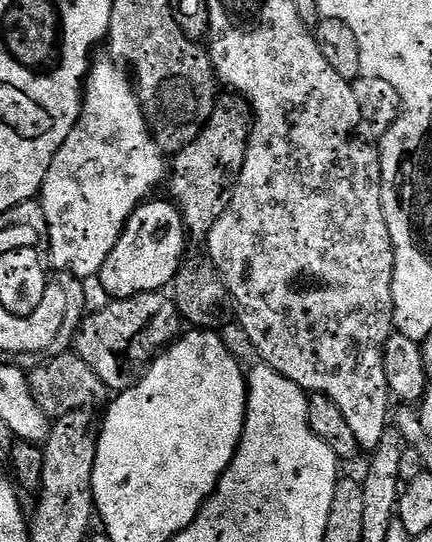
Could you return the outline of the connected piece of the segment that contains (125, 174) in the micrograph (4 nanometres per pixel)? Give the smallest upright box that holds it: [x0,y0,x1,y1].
[39,58,167,281]

